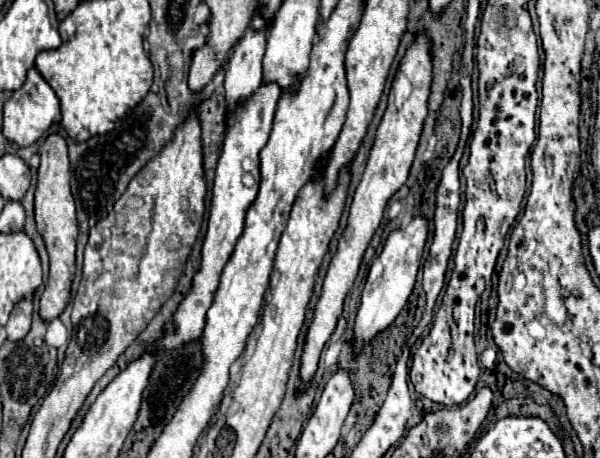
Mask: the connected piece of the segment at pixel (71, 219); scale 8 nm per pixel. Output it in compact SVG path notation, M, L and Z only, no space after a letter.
M48 135L40 147L40 169L38 169L38 185L36 185L36 227L44 237L48 255L50 255L50 277L46 289L40 297L40 317L44 321L56 319L70 301L70 285L74 275L74 251L78 237L78 219L76 205L70 191L70 165L68 165L68 147L62 135Z

